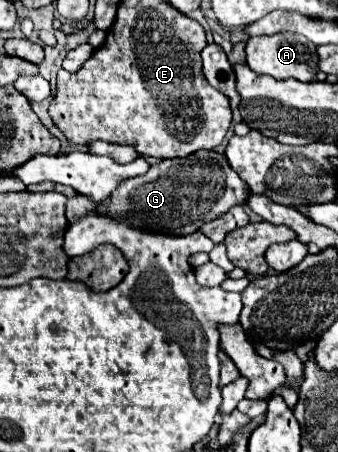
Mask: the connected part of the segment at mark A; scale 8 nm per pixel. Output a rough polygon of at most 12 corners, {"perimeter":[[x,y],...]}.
{"perimeter":[[283,32],[247,40],[247,66],[313,82],[317,46]]}

